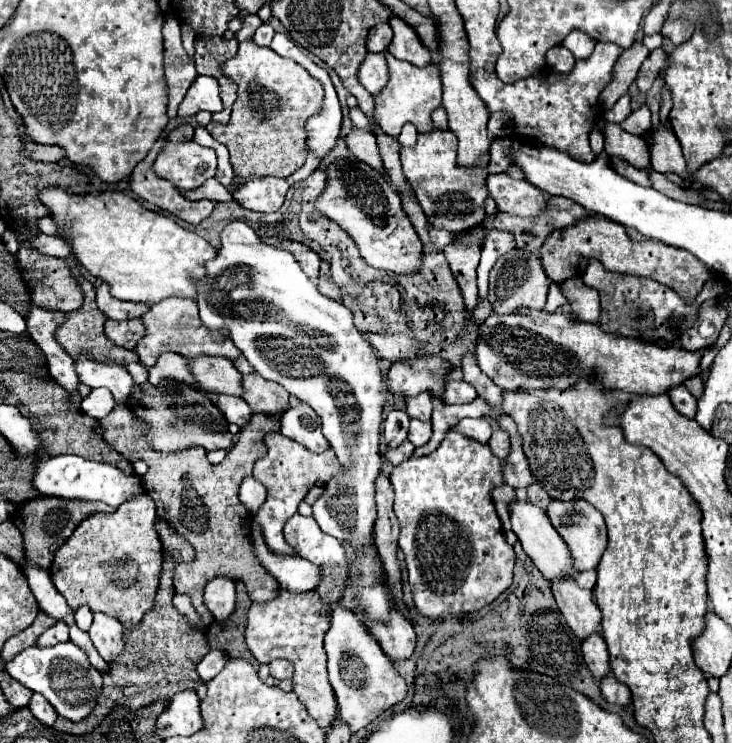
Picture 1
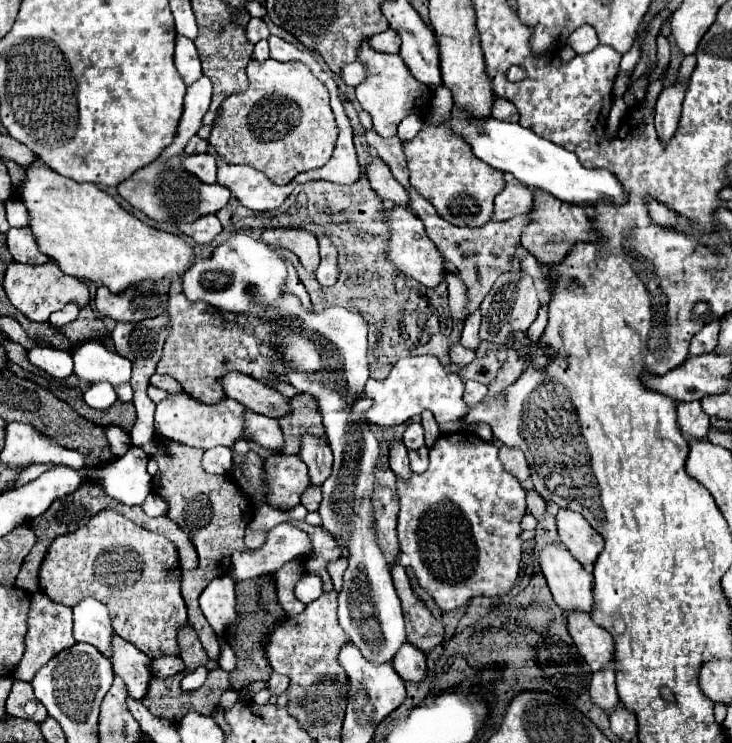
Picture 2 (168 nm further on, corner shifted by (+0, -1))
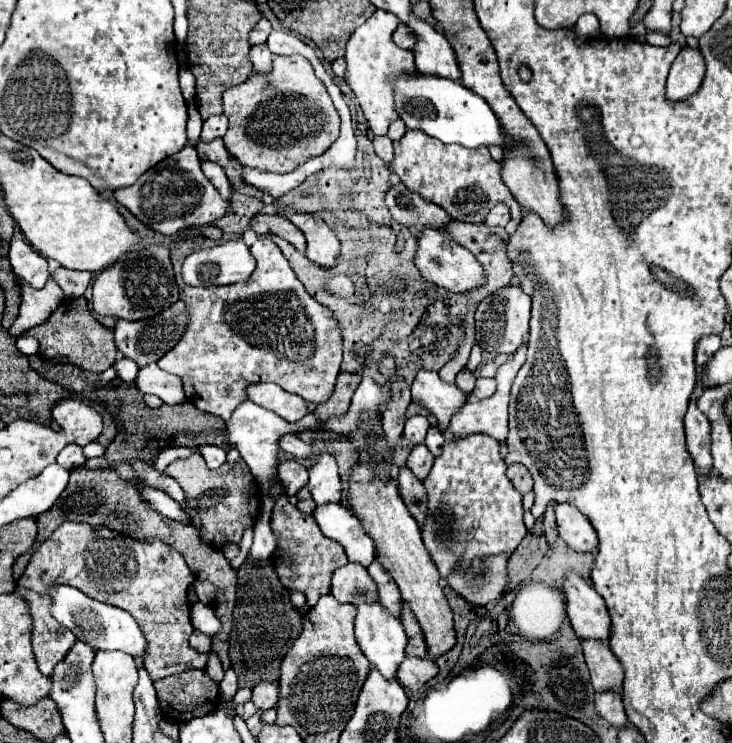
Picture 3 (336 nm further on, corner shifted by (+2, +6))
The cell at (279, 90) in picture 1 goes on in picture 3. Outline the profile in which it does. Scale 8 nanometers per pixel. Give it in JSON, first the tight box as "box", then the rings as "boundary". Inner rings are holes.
{"box":[223,55,339,173],"boundary":[[[301,55],[275,57],[269,73],[251,73],[249,79],[237,87],[229,87],[223,93],[223,113],[229,119],[229,129],[223,137],[225,149],[241,165],[257,167],[273,173],[287,173],[301,163],[323,155],[331,143],[339,137],[339,115],[331,103],[325,85],[313,73],[311,63]]]}

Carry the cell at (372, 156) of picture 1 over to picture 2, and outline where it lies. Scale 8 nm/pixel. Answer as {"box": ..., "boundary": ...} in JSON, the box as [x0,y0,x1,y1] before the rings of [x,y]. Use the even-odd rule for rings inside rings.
{"box":[365,160,409,206],"boundary":[[[373,160],[367,168],[365,168],[371,188],[377,192],[377,196],[381,200],[393,202],[395,206],[409,206],[409,192],[393,178],[391,170],[387,170],[387,164],[383,164],[383,160]]]}

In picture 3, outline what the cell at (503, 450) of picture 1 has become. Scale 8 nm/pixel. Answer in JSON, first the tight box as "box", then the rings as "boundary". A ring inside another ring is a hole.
{"box":[507,463,533,495],"boundary":[[[517,463],[507,465],[507,477],[511,479],[511,483],[521,495],[533,489],[533,479],[531,479],[531,473],[525,469],[525,465],[517,465]]]}

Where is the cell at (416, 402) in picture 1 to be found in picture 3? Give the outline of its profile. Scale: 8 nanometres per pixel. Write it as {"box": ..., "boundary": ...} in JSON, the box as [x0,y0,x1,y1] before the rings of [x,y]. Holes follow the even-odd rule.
{"box":[425,425,443,455],"boundary":[[[431,425],[429,427],[429,431],[427,431],[427,437],[425,437],[425,445],[427,445],[427,449],[433,453],[433,455],[439,455],[441,453],[441,447],[443,447],[443,433],[435,427],[435,425]]]}

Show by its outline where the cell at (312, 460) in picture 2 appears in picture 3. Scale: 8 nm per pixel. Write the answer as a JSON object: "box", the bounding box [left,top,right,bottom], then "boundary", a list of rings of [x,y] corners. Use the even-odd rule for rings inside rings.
{"box":[307,453,341,505],"boundary":[[[319,453],[313,457],[309,467],[309,483],[307,489],[311,491],[317,505],[323,503],[339,503],[341,499],[341,483],[337,473],[337,461],[331,453]]]}

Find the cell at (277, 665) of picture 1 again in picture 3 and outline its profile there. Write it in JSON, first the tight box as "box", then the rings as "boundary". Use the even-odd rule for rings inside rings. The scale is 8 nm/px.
{"box":[251,681,279,711],"boundary":[[[261,681],[253,689],[251,701],[257,705],[257,709],[265,711],[265,709],[277,705],[277,697],[279,697],[279,685],[277,685],[277,681]]]}

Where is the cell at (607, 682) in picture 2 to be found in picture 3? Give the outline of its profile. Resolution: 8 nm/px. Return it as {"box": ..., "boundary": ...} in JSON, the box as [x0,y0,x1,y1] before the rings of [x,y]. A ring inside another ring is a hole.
{"box":[595,691,629,727],"boundary":[[[613,691],[595,693],[595,709],[607,723],[615,727],[625,727],[629,723],[623,709],[621,693],[613,693]]]}

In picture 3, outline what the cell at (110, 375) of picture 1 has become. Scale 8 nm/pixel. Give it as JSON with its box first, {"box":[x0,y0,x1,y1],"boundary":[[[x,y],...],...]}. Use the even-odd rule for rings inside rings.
{"box":[113,357,139,383],"boundary":[[[125,357],[123,359],[117,359],[113,363],[113,369],[117,371],[117,377],[121,381],[125,381],[125,383],[133,383],[135,377],[137,377],[137,371],[139,371],[139,367],[131,359],[125,359]]]}

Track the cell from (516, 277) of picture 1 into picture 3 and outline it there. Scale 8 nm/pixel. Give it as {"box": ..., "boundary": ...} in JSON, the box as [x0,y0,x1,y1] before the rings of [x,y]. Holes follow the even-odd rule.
{"box":[475,285,531,355],"boundary":[[[505,285],[485,297],[481,307],[475,313],[475,341],[481,349],[489,353],[505,353],[513,355],[521,343],[527,341],[529,333],[529,317],[531,317],[531,297],[521,289],[521,285]]]}

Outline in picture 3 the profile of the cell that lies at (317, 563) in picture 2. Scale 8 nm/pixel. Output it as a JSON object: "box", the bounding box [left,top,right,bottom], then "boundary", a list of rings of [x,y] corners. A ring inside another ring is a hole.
{"box":[271,493,347,607],"boundary":[[[285,493],[275,497],[271,527],[277,533],[277,545],[279,545],[273,555],[273,565],[275,565],[275,571],[277,571],[283,587],[303,591],[309,607],[313,607],[321,595],[329,593],[333,571],[347,563],[345,551],[341,549],[341,545],[337,541],[333,541],[321,533],[313,515],[303,513],[295,505],[291,505]]]}

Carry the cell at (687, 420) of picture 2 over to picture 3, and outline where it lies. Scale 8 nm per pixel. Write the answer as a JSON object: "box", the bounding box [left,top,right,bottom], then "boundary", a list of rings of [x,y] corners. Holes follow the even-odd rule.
{"box":[685,401,713,473],"boundary":[[[689,401],[689,409],[685,413],[685,433],[687,433],[687,449],[697,465],[697,471],[709,473],[709,469],[713,469],[709,449],[709,423],[707,417],[697,409],[695,401]]]}

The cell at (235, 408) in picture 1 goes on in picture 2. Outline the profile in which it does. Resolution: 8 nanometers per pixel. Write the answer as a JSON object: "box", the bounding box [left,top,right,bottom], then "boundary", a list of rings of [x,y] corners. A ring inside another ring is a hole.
{"box":[245,412,285,452],"boundary":[[[255,412],[245,414],[245,432],[257,444],[261,444],[273,452],[279,452],[285,444],[279,422],[273,418],[267,418],[267,416],[259,416]]]}

